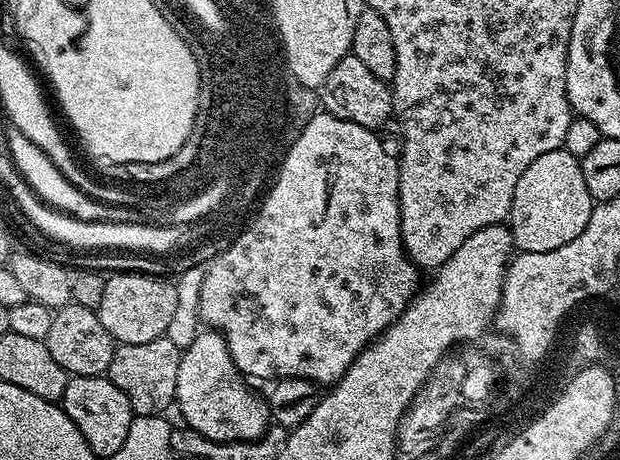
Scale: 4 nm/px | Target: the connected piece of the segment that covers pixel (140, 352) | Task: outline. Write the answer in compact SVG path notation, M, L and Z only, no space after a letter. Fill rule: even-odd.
M165 335L149 343L116 344L113 363L109 363L105 376L125 391L125 399L129 399L134 416L158 417L175 405L180 352L180 346L174 345Z

